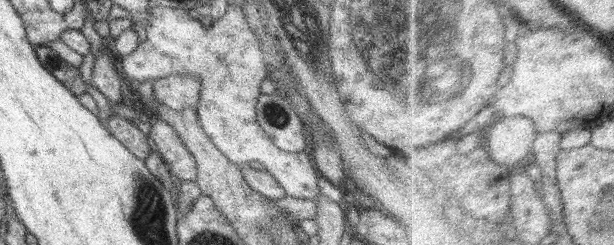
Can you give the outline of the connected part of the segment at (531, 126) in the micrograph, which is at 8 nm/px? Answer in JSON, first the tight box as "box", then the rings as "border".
{"box":[490,118,538,164],"border":[[[506,118],[496,126],[496,130],[492,130],[492,138],[490,138],[492,158],[498,164],[518,164],[532,152],[536,140],[538,140],[538,132],[534,120]]]}

